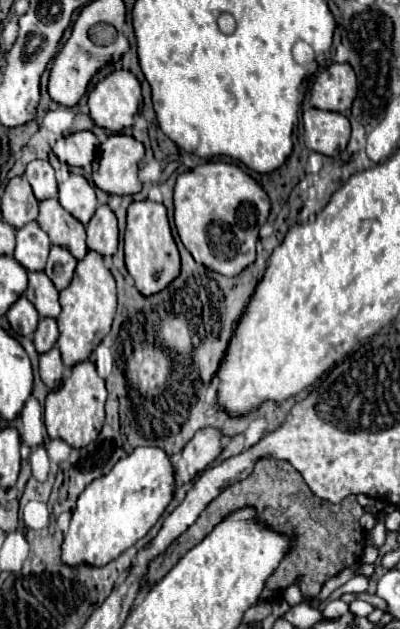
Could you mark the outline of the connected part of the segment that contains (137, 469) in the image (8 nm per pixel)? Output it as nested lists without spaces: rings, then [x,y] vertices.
[[[137,447],[107,475],[95,479],[79,495],[69,531],[61,545],[61,561],[69,567],[103,567],[135,545],[157,523],[173,497],[173,465],[159,447]]]

